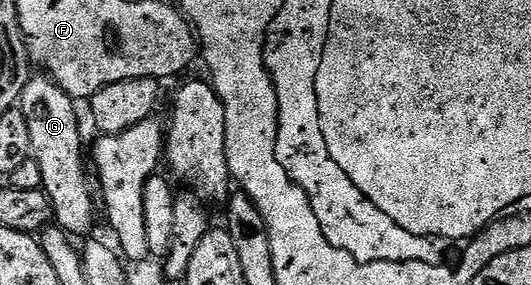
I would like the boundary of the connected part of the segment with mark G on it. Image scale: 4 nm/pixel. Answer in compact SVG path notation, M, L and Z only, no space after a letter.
M33 75L27 80L26 87L23 88L21 108L29 123L31 155L41 171L41 188L46 193L55 212L54 224L68 231L80 229L81 232L87 233L95 221L95 203L97 207L97 201L96 198L95 201L91 198L91 189L87 186L89 165L88 162L87 165L83 162L83 133L79 130L79 113L75 110L75 105L77 105L76 98L70 97L57 82L47 75Z

